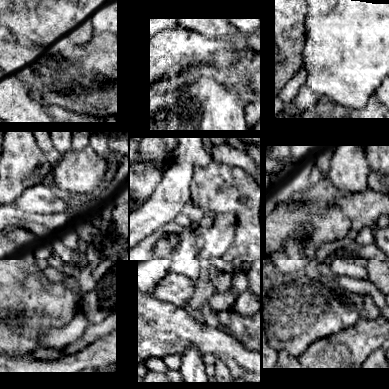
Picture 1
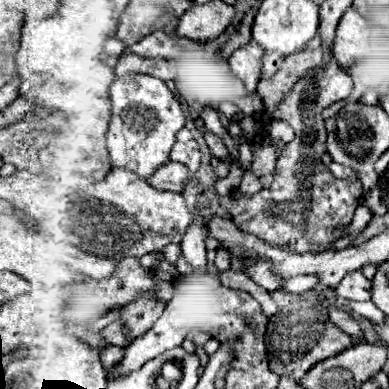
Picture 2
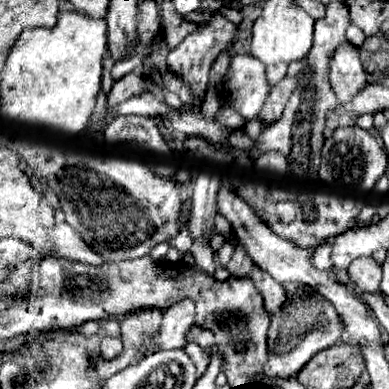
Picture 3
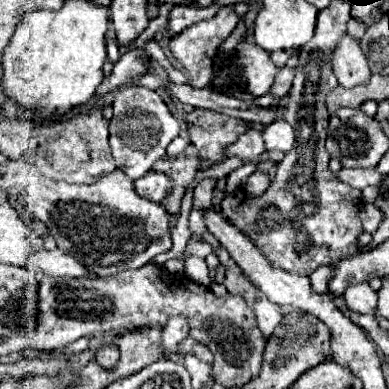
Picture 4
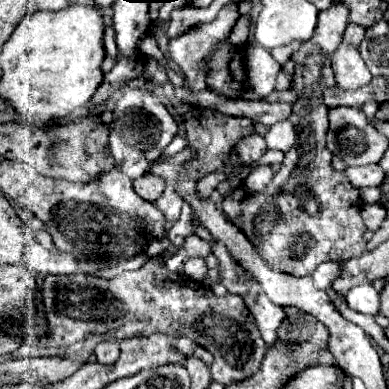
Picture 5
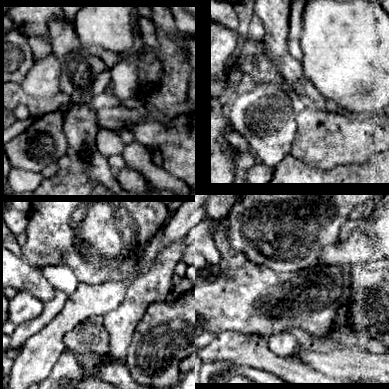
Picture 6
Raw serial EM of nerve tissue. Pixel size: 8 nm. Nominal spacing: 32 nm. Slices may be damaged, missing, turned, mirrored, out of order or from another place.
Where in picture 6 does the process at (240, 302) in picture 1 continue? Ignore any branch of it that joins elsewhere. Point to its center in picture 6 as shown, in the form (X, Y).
(129, 180)

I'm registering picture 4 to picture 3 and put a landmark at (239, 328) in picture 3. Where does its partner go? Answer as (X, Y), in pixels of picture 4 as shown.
(235, 342)

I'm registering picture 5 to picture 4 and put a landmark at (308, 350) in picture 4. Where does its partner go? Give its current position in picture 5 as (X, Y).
(308, 350)

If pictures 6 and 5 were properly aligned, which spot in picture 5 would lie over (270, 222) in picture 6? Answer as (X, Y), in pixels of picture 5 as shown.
(118, 228)

